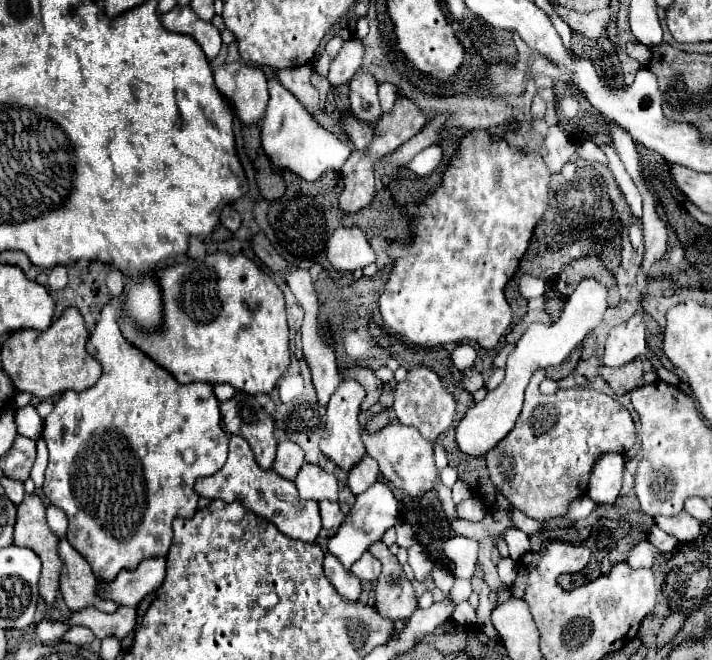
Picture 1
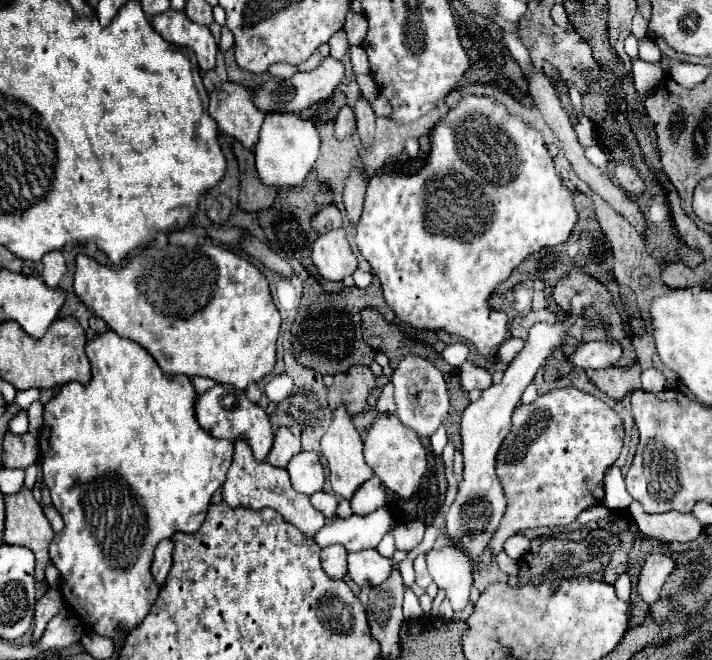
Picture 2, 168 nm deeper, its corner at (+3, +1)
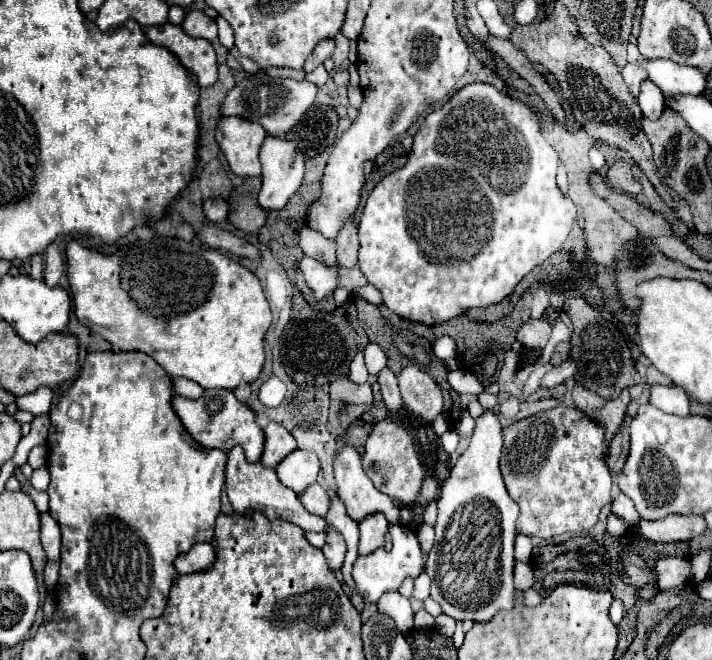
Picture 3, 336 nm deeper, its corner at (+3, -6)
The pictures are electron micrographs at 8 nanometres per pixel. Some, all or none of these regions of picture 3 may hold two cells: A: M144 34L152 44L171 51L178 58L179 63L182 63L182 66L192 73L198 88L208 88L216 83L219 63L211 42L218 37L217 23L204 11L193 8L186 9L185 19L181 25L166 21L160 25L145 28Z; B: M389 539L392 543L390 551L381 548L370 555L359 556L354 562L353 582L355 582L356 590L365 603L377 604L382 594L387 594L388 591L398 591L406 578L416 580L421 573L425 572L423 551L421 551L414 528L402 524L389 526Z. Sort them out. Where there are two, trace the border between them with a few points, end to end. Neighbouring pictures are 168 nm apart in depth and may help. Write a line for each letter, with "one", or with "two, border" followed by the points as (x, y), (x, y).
A: two, border (181, 25), (181, 28), (190, 36), (205, 38), (210, 42)
B: one

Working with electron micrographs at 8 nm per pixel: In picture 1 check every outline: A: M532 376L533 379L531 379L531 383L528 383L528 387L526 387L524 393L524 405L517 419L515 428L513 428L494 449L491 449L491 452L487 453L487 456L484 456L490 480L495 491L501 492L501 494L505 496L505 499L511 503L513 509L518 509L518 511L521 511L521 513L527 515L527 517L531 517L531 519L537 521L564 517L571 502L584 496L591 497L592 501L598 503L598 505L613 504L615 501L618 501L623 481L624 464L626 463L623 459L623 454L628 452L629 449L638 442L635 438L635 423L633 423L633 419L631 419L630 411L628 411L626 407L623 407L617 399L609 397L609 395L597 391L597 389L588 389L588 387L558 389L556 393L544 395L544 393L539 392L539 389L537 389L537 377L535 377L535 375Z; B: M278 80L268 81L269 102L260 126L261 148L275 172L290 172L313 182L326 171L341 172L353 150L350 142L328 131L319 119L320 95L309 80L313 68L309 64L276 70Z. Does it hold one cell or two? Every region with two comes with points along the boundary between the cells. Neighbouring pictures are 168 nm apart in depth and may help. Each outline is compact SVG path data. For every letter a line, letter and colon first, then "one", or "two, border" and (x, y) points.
A: two, border (622, 454), (619, 452), (606, 452), (594, 463), (589, 475), (586, 495)
B: two, border (278, 79), (307, 111), (314, 116)

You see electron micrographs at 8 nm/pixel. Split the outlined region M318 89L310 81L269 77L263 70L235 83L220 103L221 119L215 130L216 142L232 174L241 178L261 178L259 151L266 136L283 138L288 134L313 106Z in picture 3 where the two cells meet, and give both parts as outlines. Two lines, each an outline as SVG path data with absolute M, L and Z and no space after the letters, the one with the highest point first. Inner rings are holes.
M260 70L248 79L242 79L231 87L220 103L221 117L238 117L253 123L260 123L266 134L283 138L300 122L304 113L313 106L318 94L317 85L310 81L296 81L290 78L275 78Z
M234 116L221 117L215 130L216 142L230 171L241 178L261 178L259 151L266 136L260 123Z

